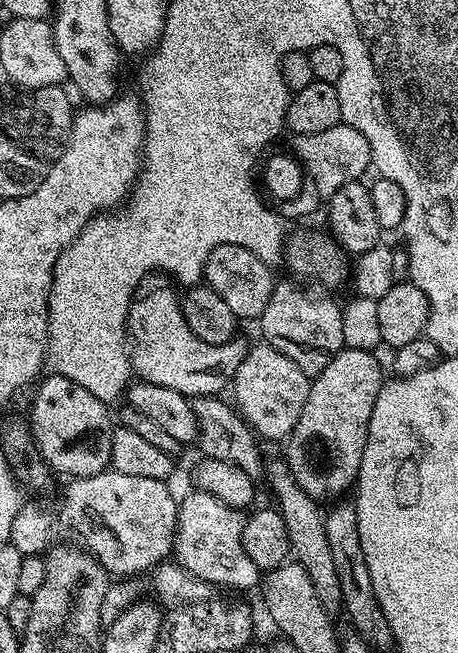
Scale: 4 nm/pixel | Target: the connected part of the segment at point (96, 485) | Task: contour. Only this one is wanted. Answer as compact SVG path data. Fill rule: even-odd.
M105 470L93 476L77 476L69 479L64 488L64 516L68 524L76 528L79 543L95 556L109 574L116 578L132 578L135 572L147 573L157 564L173 555L172 543L176 541L177 497L165 481L154 478L134 478L134 474L122 474Z

